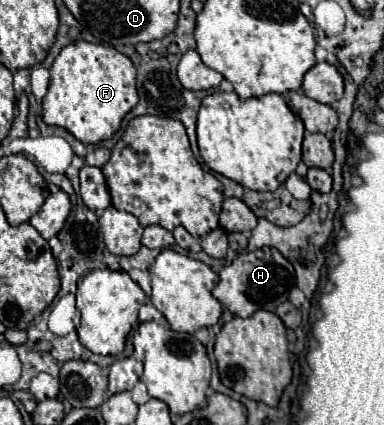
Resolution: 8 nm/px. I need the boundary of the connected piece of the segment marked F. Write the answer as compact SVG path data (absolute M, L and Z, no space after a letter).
M82 40L62 48L54 60L48 94L42 100L42 120L48 126L68 130L82 144L98 144L118 132L122 118L136 104L136 68L132 60L112 46Z

